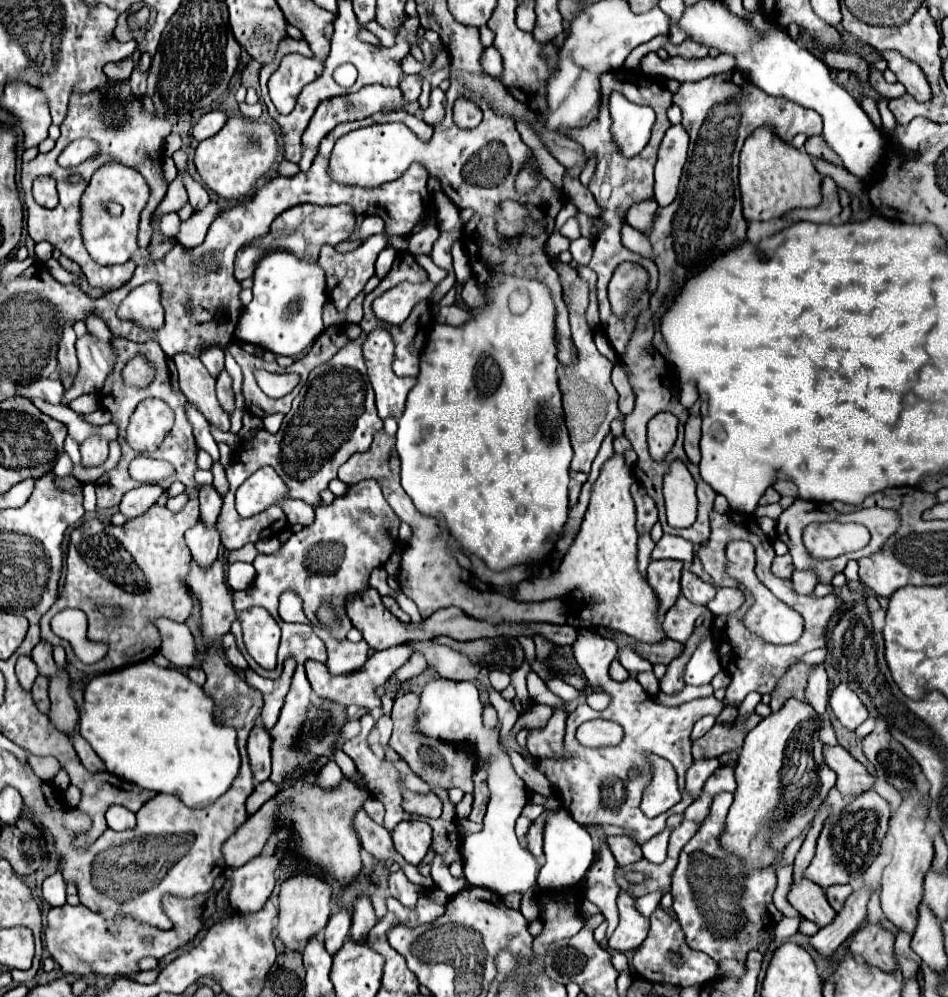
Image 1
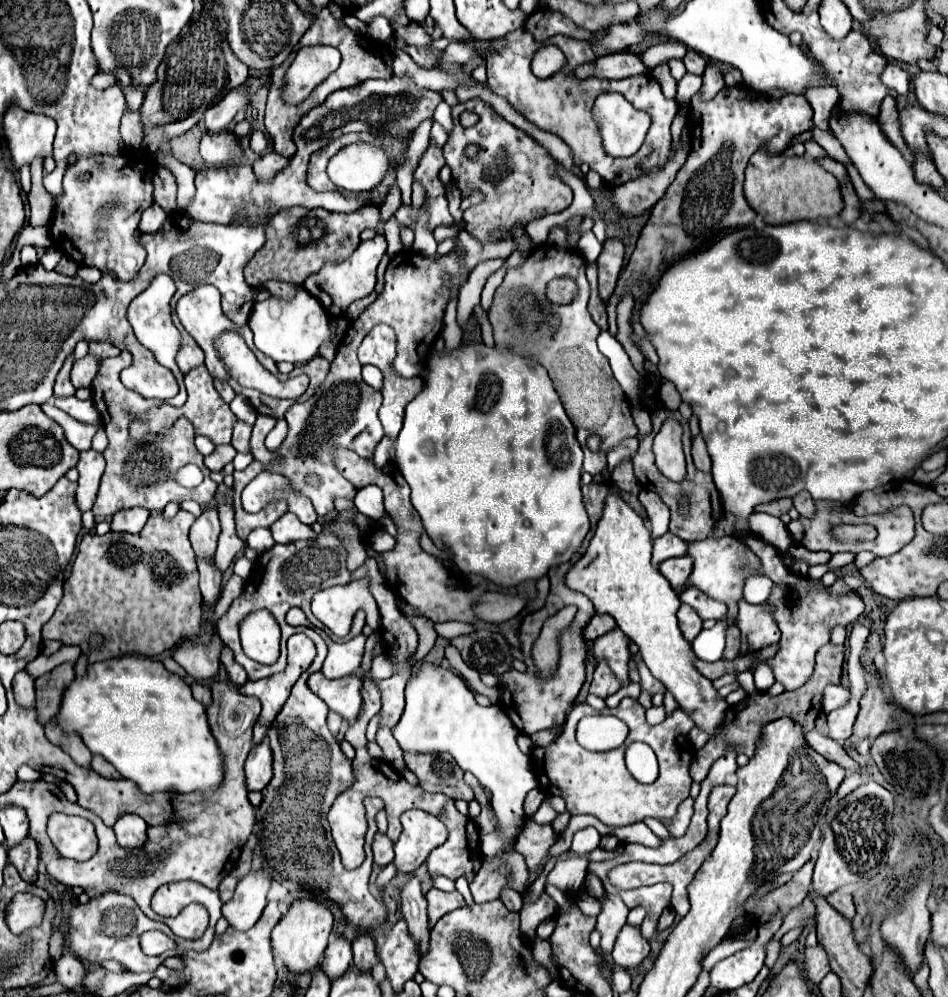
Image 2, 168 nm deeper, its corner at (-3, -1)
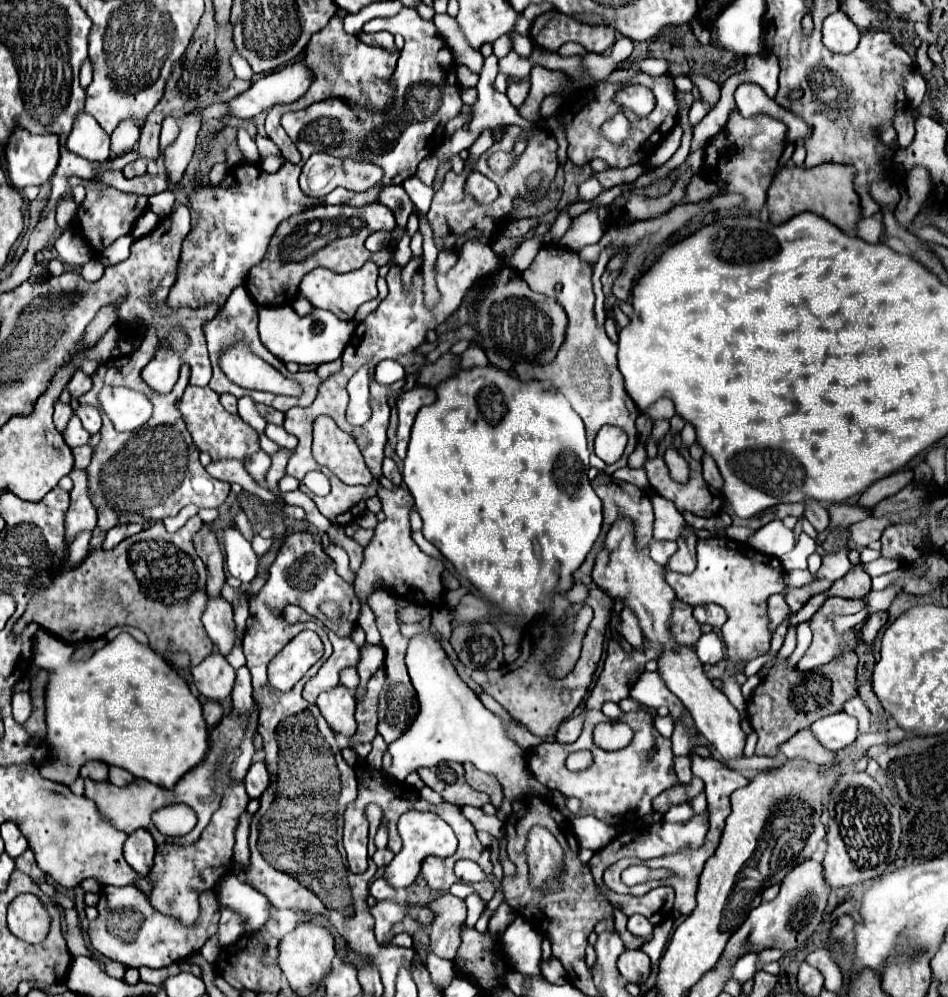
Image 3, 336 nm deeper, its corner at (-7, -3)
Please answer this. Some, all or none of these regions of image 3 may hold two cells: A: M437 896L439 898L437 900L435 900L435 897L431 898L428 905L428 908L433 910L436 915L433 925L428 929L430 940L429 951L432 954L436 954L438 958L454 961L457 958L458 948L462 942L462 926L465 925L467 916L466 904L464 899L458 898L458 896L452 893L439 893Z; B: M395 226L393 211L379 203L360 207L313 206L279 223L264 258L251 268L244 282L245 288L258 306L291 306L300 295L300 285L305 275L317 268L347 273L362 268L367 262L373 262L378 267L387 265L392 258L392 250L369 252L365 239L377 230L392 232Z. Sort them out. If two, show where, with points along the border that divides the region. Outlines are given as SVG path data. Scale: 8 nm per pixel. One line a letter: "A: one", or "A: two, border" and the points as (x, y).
A: one
B: one

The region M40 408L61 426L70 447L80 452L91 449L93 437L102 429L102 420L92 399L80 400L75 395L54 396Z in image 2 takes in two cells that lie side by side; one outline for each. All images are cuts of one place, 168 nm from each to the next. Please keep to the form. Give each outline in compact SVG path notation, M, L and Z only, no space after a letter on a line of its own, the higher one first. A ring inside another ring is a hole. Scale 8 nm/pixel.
M75 395L66 397L54 396L51 402L56 408L60 408L62 412L80 420L81 423L93 425L102 423L100 414L92 399L80 400Z
M45 401L40 408L48 418L52 418L61 426L70 447L76 448L80 452L91 449L93 437L96 436L98 430L102 429L101 424L81 423L80 420L74 419L69 414L62 412L60 408L56 408L51 401Z

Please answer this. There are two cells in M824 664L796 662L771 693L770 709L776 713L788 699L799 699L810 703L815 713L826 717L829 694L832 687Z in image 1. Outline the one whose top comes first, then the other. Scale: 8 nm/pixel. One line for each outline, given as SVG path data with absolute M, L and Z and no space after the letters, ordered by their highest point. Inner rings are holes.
M796 662L789 669L777 687L771 693L770 709L776 713L788 699L799 699L805 701L805 690L808 685L810 672L814 668L813 664L805 662Z
M824 664L814 665L805 690L805 702L810 703L815 713L821 717L827 715L826 706L829 704L829 694L832 690L828 680Z

